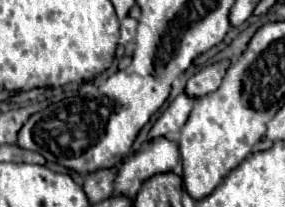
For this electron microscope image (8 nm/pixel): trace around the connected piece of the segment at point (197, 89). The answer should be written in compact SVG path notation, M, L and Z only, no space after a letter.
M221 60L221 62L205 66L201 72L197 72L195 76L189 78L185 92L189 96L195 96L195 98L213 92L215 88L219 88L219 84L221 84L227 68L229 68L229 60Z

